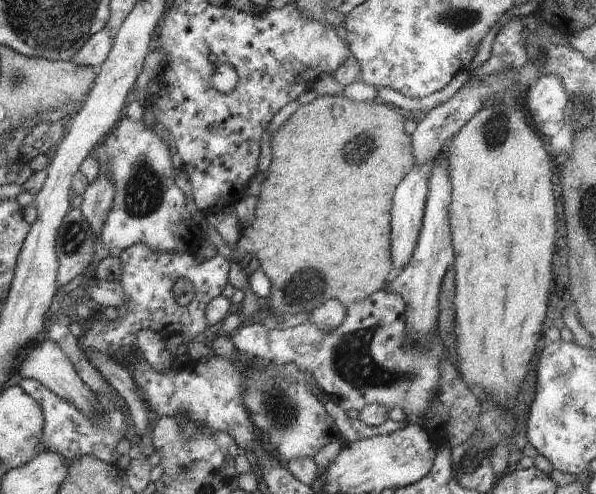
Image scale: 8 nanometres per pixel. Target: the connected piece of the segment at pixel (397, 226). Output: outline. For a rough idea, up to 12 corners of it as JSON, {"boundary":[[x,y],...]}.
{"boundary":[[432,164],[413,166],[393,194],[391,261],[403,270],[423,225]]}

